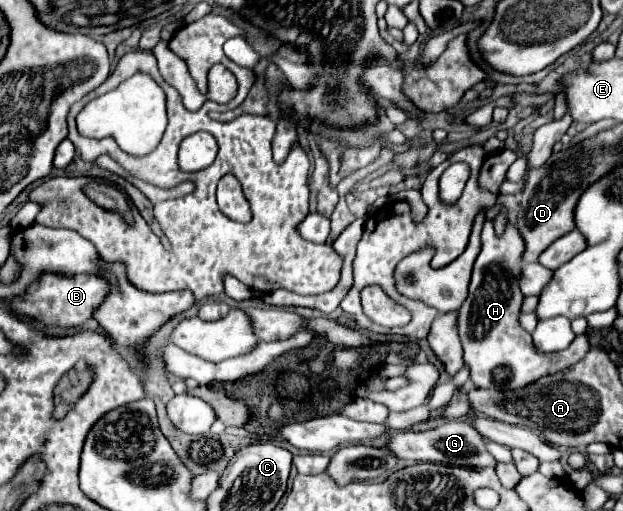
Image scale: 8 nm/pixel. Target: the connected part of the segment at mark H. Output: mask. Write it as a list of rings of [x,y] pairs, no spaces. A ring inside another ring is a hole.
[[[492,220],[484,222],[482,228],[482,250],[474,262],[470,294],[458,308],[458,336],[464,350],[464,364],[470,370],[470,380],[482,390],[520,390],[536,382],[542,376],[552,376],[568,366],[582,360],[590,342],[588,336],[576,336],[568,348],[542,354],[534,348],[532,338],[518,326],[518,310],[522,304],[522,294],[518,292],[518,272],[522,258],[522,238],[514,226],[506,228],[506,236],[496,236]]]

